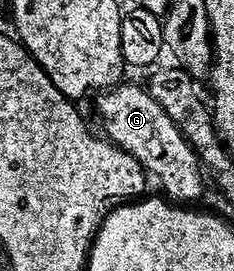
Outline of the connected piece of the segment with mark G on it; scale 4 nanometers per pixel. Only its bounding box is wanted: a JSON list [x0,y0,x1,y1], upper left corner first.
[95,83,206,203]

